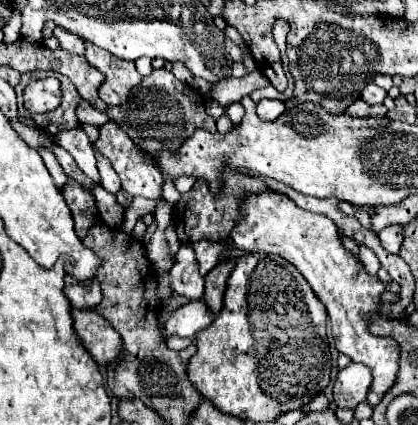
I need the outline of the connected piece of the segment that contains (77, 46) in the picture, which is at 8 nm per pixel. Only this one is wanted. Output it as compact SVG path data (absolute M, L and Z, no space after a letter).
M55 27L53 35L57 37L57 41L59 41L61 49L67 49L67 51L71 51L71 53L79 53L79 55L83 55L83 49L85 49L85 45L83 45L83 41L81 41L79 37L75 37L73 33L67 33L65 29L59 29L59 27Z

